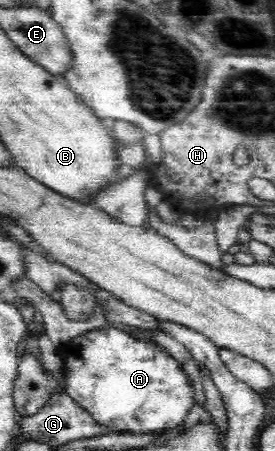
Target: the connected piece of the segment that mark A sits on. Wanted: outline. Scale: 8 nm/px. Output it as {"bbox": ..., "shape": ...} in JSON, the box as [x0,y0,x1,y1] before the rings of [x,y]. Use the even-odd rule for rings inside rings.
{"bbox":[58,328,192,431],"shape":[[[117,328],[89,330],[60,342],[58,353],[63,361],[64,390],[105,427],[119,431],[161,431],[182,423],[192,406],[192,390],[187,375],[164,348],[153,342],[136,340]]]}

